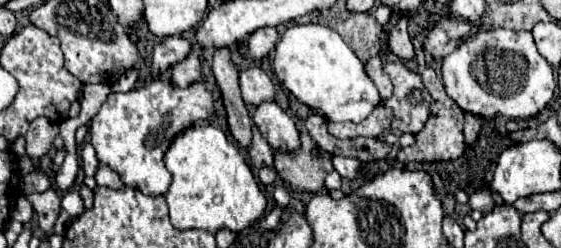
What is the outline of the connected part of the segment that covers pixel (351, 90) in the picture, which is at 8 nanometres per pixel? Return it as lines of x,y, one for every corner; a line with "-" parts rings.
295,24
277,42
273,70
283,86
303,104
321,112
329,122
365,120
381,102
377,86
367,76
363,62
341,40
341,36
319,24

